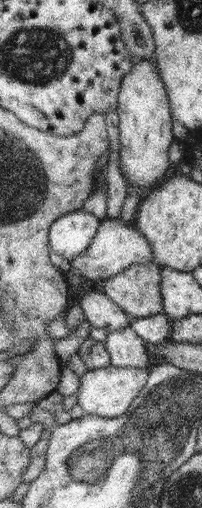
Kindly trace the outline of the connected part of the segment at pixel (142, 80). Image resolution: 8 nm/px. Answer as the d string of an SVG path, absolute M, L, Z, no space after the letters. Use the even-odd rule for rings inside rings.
M140 58L133 61L133 69L123 78L119 92L120 144L119 169L122 176L138 186L139 190L148 190L160 182L170 168L171 150L175 142L172 130L171 102L155 59Z

